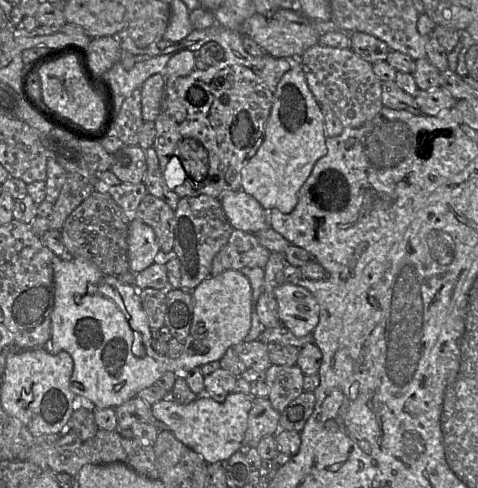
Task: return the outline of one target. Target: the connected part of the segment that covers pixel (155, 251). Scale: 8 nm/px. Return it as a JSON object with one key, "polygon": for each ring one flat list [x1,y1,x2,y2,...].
{"polygon":[[130,217,127,234,127,254,130,271,137,274,161,257,154,230,136,217]]}

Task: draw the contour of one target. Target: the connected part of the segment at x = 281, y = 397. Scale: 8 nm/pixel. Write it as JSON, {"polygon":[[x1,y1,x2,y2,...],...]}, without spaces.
{"polygon":[[295,364,271,365,266,370,265,383,268,388,267,399,279,413,296,399,303,391,304,375]]}

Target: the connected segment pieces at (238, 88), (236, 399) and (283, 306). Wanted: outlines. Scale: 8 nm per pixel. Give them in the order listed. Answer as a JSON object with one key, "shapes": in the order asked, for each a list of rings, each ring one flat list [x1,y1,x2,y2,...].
{"shapes":[[[217,63,205,70,195,68,187,76,167,76,161,110,155,120,153,147,168,188,180,198,201,194,219,198,225,191,241,189,241,171,263,142,273,97,261,78,235,63]],[[204,390,197,395,189,404,162,399,152,404,153,415,164,428,197,452,207,464,221,463,242,448,254,397,232,392,223,402,217,402,205,394]],[[285,282,275,288,273,295,281,324,297,337,311,334,319,320,319,306,312,293]]]}

